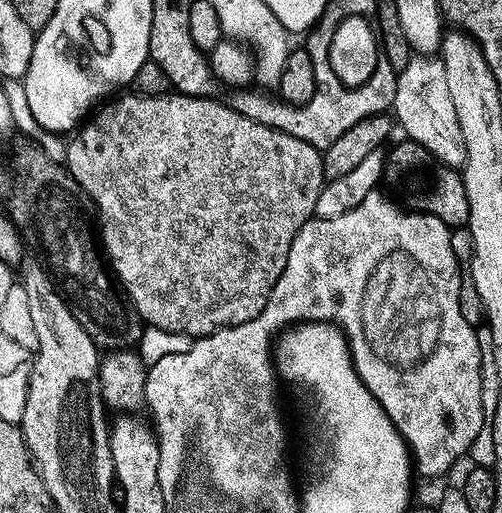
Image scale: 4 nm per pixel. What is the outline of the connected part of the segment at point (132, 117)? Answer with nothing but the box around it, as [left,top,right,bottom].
[65,93,325,336]

